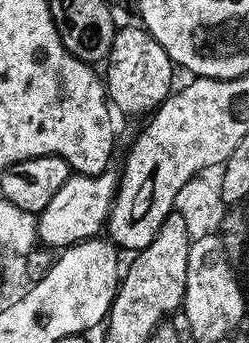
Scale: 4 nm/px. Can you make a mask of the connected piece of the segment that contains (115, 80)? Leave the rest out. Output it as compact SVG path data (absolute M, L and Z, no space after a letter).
M138 24L135 25L129 26L128 29L120 28L115 34L105 62L105 68L107 68L105 88L110 104L116 110L119 108L123 113L150 115L173 92L173 84L171 85L173 63L165 47L161 47L157 39L150 37L146 29Z

